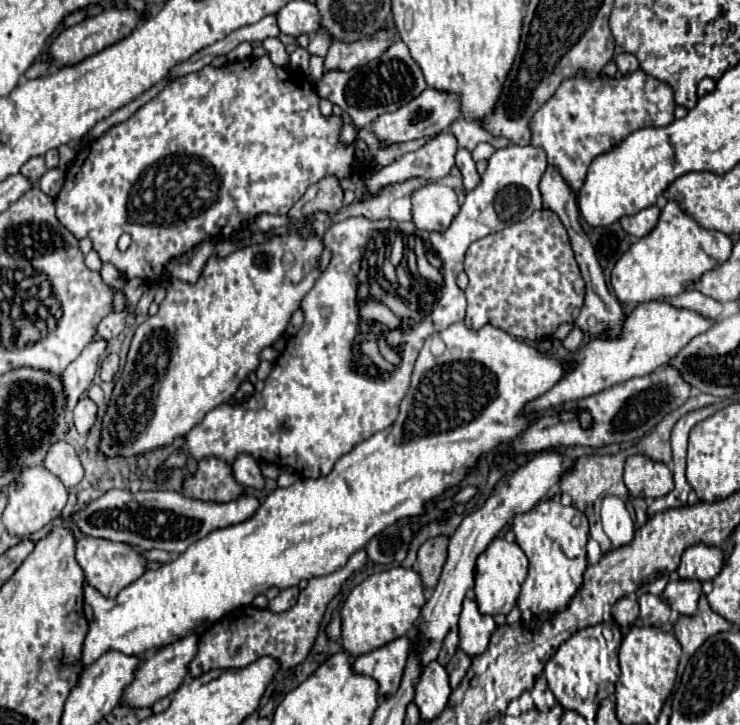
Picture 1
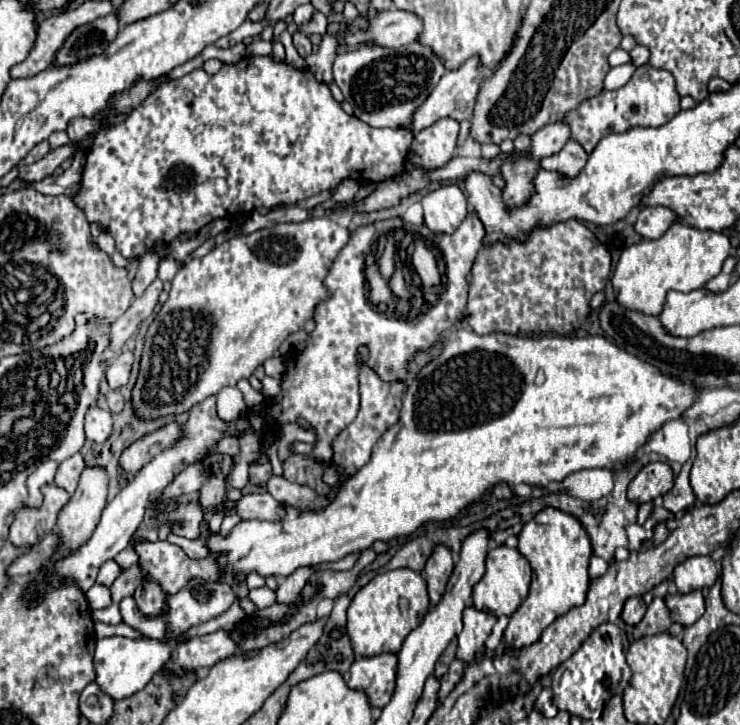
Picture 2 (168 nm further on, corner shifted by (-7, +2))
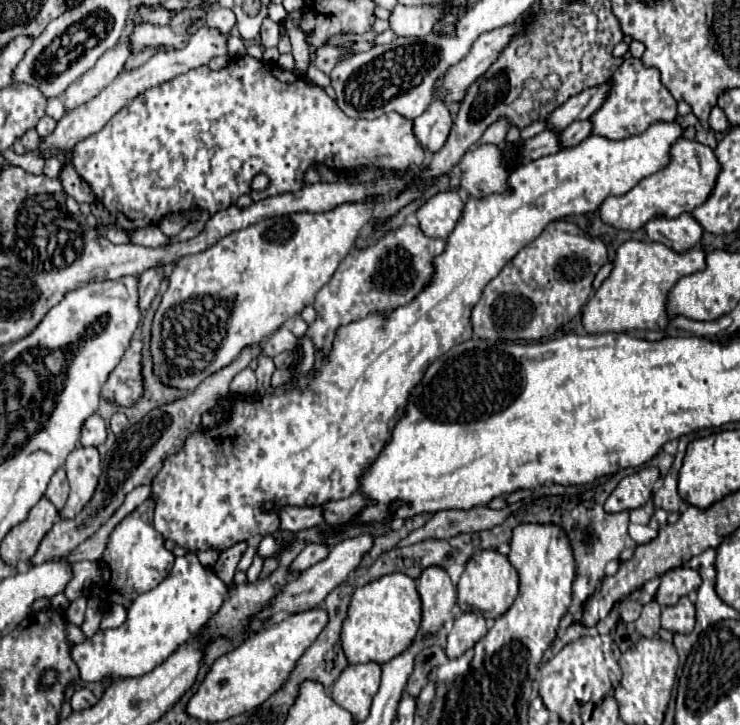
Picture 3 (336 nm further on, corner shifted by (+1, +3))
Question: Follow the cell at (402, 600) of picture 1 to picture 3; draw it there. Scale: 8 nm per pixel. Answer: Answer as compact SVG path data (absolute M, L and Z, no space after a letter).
M387 574L379 580L373 580L365 584L363 588L357 588L349 606L349 616L343 622L343 632L341 632L341 644L345 650L345 656L349 664L363 664L363 662L375 662L375 664L385 664L393 660L393 656L399 656L409 648L419 632L421 626L421 598L417 592L417 584L413 578L405 574Z

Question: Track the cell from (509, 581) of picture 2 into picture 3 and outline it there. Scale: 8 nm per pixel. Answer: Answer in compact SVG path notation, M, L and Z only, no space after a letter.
M481 550L465 566L465 572L457 582L457 598L465 612L481 612L485 618L499 618L517 598L517 588L517 570L509 564L507 556L499 554L497 550Z

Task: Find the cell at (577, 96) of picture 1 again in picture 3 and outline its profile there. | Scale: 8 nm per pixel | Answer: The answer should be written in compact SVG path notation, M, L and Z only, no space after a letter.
M625 58L621 68L613 74L613 90L605 104L589 118L593 122L593 134L609 140L625 140L645 132L655 122L673 122L677 116L677 102L669 90L661 84L659 72L647 68L639 58Z

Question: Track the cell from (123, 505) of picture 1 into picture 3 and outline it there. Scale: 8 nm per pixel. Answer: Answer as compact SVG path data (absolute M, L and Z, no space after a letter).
M283 506L279 510L279 518L281 518L281 530L291 534L325 524L325 518L321 516L321 506L309 506L309 508Z

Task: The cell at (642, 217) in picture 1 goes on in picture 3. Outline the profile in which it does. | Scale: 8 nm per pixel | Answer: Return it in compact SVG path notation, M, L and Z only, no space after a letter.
M683 212L673 220L655 218L647 222L645 232L653 242L661 242L675 252L687 252L689 248L695 248L703 236L703 228L687 212Z

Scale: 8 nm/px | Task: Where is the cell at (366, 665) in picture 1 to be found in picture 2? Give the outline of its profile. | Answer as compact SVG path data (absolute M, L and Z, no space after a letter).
M381 653L375 657L359 657L351 665L349 687L365 691L369 695L369 701L373 707L383 709L389 703L389 697L393 697L393 685L397 685L397 655L395 653Z

